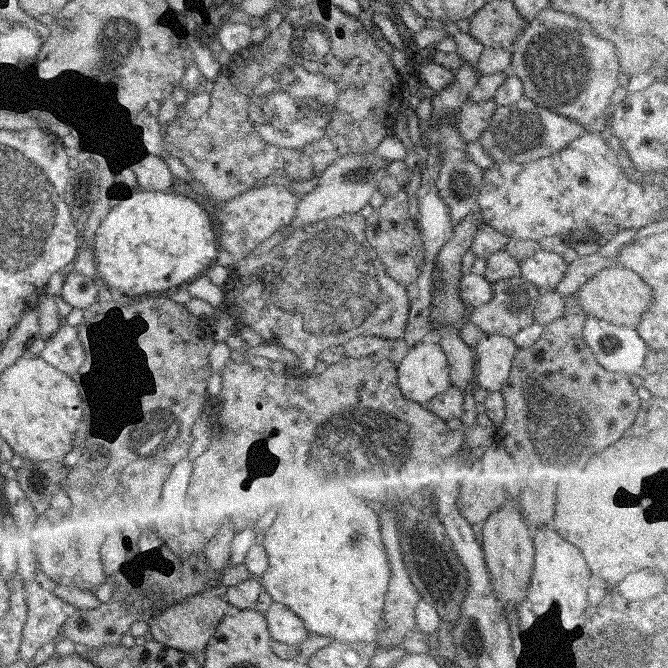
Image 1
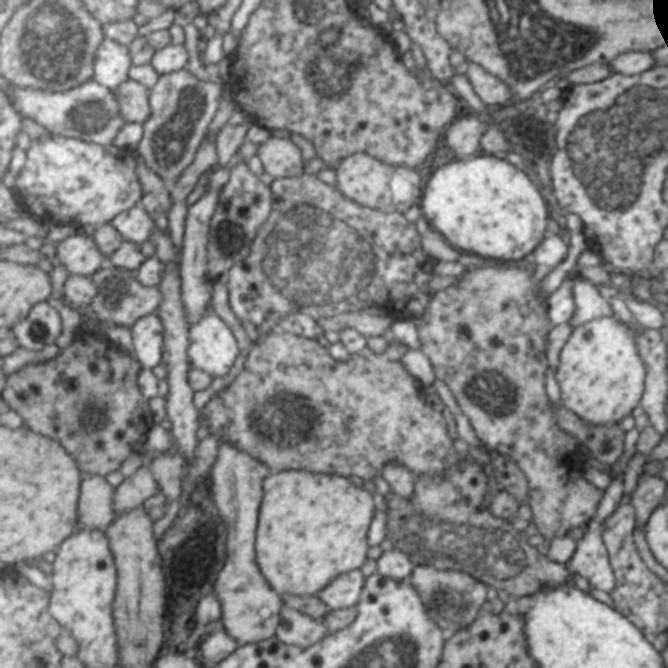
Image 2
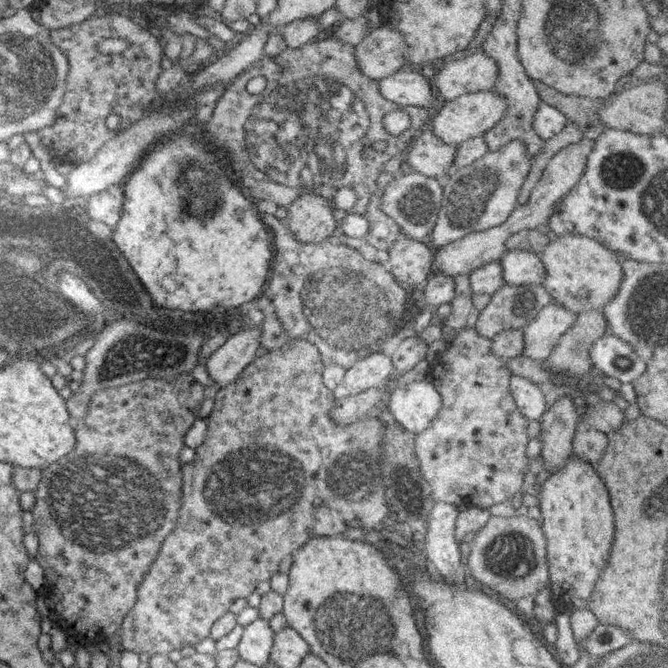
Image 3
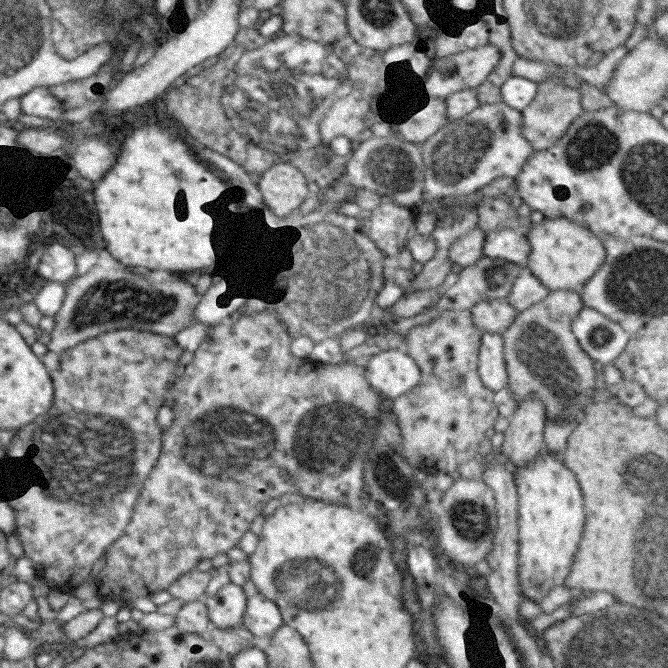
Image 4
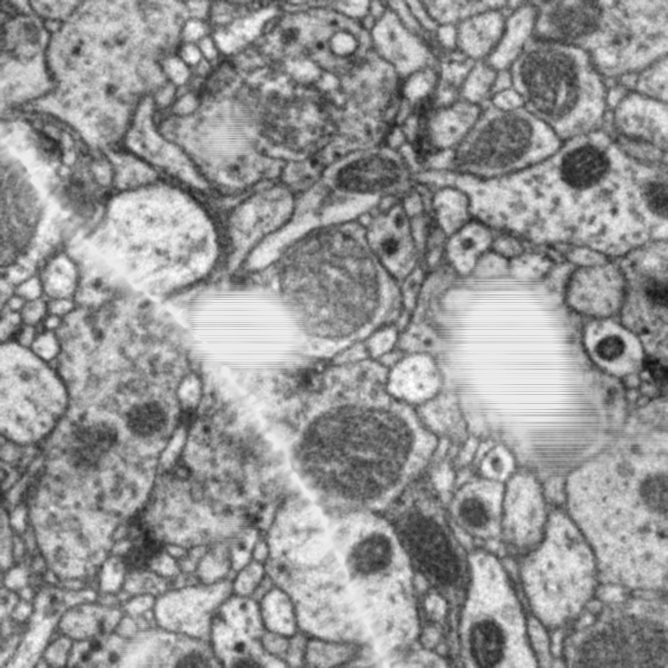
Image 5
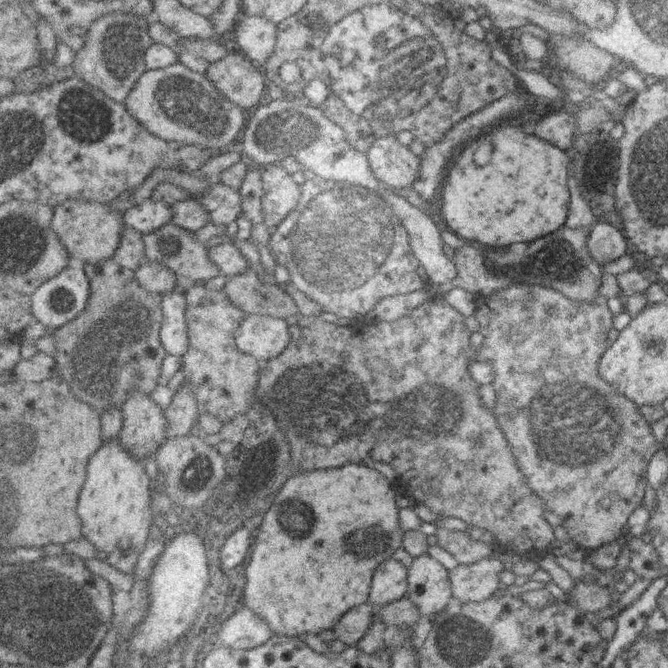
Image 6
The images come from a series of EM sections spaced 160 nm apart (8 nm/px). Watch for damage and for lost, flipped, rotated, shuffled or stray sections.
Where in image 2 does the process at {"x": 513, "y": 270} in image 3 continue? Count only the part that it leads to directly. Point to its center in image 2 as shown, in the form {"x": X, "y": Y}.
{"x": 80, "y": 254}

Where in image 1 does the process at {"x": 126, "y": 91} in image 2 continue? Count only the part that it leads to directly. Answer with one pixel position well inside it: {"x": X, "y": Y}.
{"x": 470, "y": 119}

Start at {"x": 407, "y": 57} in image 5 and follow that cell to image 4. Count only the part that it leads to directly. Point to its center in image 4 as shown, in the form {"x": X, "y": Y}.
{"x": 375, "y": 18}

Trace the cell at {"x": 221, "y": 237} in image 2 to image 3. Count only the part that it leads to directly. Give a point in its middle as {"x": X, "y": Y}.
{"x": 410, "y": 261}

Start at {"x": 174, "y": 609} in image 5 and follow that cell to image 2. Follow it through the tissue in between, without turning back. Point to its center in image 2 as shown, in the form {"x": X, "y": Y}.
{"x": 452, "y": 599}

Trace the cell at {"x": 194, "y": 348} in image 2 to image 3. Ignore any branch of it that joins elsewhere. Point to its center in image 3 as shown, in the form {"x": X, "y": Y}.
{"x": 413, "y": 405}

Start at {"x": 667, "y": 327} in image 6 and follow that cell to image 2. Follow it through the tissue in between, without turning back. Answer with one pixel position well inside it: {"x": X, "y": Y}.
{"x": 601, "y": 376}

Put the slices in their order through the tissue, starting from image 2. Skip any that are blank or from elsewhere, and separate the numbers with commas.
2, 1, 5, 6, 4, 3

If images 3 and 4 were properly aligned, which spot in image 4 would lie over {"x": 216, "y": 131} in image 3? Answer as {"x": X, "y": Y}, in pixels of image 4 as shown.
{"x": 197, "y": 89}

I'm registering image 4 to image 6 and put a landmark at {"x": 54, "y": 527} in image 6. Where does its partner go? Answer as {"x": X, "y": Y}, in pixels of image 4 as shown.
{"x": 608, "y": 565}

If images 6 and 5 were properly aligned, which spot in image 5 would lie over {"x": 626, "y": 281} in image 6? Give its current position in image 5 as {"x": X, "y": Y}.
{"x": 35, "y": 308}

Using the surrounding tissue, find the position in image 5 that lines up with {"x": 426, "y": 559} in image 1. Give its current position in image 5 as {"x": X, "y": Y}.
{"x": 438, "y": 564}

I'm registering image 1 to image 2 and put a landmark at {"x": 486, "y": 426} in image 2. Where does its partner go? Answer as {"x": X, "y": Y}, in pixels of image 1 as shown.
{"x": 159, "y": 469}

